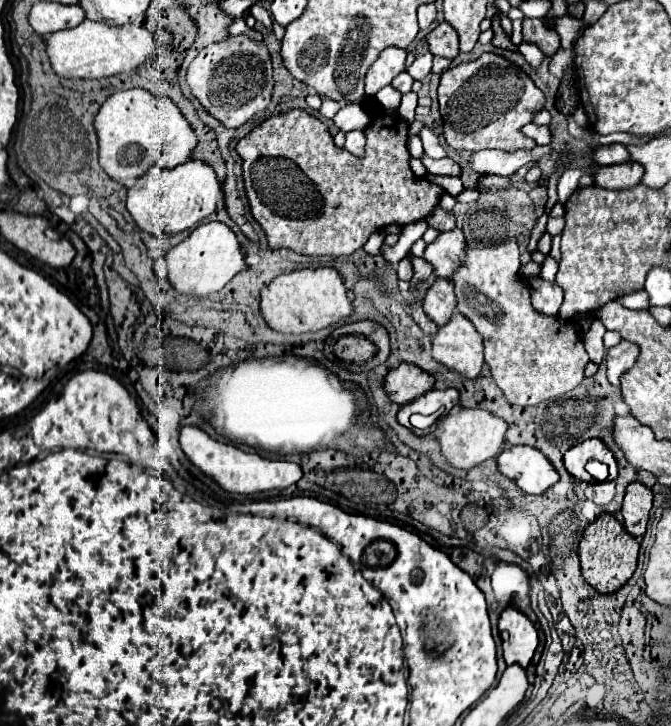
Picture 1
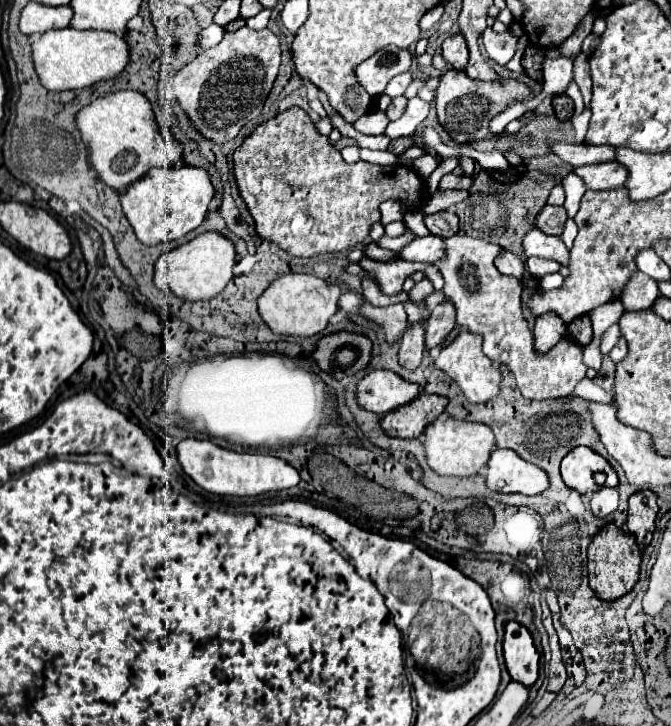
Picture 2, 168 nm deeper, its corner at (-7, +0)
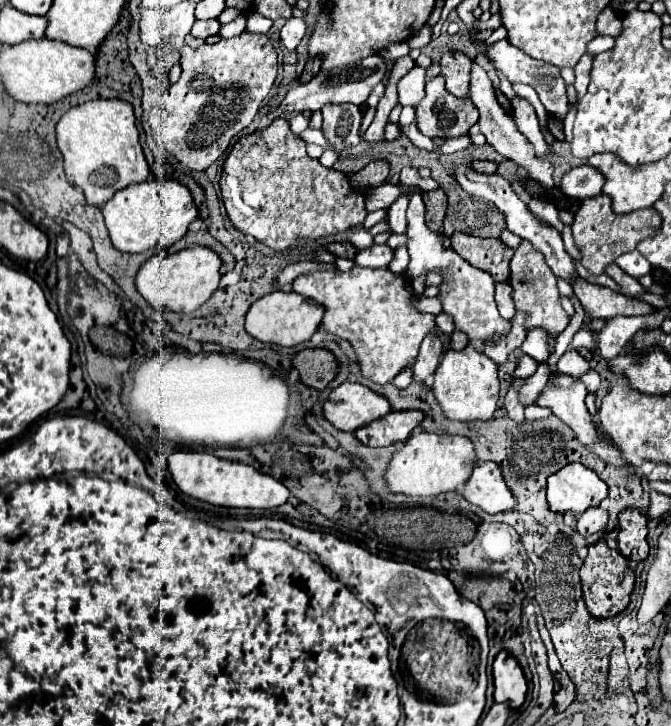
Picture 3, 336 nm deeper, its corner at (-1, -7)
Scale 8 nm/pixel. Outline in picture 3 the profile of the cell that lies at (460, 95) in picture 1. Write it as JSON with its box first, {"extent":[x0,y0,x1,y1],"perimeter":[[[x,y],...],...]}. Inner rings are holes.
{"extent":[414,75,478,137],"perimeter":[[[442,75],[426,81],[426,97],[414,107],[416,125],[428,137],[460,137],[478,121],[478,109],[470,99],[458,99],[446,91]]]}

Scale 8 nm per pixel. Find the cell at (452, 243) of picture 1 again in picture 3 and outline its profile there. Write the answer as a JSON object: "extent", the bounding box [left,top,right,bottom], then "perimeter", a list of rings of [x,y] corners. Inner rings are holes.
{"extent":[354,245,394,267],"perimeter":[[[372,245],[368,249],[360,249],[354,257],[354,263],[358,263],[360,267],[388,267],[388,263],[392,261],[394,251],[388,245]]]}

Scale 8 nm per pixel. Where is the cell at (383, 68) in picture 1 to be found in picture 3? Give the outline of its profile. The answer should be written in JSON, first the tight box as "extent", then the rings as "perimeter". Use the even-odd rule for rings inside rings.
{"extent":[266,55,388,125],"perimeter":[[[370,55],[370,57],[366,57],[366,59],[362,59],[362,61],[354,63],[354,65],[342,65],[342,67],[330,69],[330,71],[320,71],[308,83],[300,83],[298,87],[290,89],[286,93],[286,97],[282,99],[282,103],[278,105],[278,109],[270,111],[266,115],[266,121],[270,125],[274,119],[282,117],[284,113],[292,113],[292,111],[296,111],[296,113],[308,113],[308,111],[314,113],[314,111],[320,111],[328,103],[332,103],[332,105],[354,103],[354,105],[360,107],[360,105],[366,103],[374,83],[380,83],[386,75],[388,75],[386,63],[384,63],[384,59],[380,55]]]}

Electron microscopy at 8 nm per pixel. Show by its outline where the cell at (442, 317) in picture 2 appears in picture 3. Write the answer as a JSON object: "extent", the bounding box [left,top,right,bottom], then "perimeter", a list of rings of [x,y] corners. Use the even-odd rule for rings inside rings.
{"extent":[412,335,442,383],"perimeter":[[[428,335],[424,341],[422,341],[422,347],[420,347],[420,353],[418,353],[418,359],[416,363],[412,365],[412,379],[422,383],[428,375],[432,375],[442,359],[442,343],[436,335]]]}

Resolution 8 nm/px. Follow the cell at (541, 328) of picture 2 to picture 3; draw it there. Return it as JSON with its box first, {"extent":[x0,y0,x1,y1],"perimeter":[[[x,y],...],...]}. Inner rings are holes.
{"extent":[512,355,538,379],"perimeter":[[[522,355],[522,359],[518,361],[518,365],[516,365],[514,373],[512,373],[512,379],[526,379],[526,377],[530,377],[536,369],[538,369],[538,361],[534,361],[534,359],[528,357],[528,355]]]}

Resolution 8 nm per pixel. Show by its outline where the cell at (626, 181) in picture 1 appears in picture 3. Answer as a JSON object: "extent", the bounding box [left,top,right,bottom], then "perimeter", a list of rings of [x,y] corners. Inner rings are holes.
{"extent":[560,165,604,199],"perimeter":[[[580,165],[576,169],[570,169],[562,177],[560,191],[572,199],[588,199],[588,197],[596,197],[602,191],[602,185],[604,185],[604,177],[598,175],[594,167]]]}

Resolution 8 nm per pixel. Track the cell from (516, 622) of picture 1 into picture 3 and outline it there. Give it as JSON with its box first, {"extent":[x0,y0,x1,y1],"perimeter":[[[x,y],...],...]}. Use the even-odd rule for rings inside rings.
{"extent":[492,651,526,709],"perimeter":[[[502,651],[498,653],[494,665],[492,665],[492,677],[494,677],[494,701],[506,703],[510,709],[518,709],[526,699],[526,677],[516,663],[516,659]]]}

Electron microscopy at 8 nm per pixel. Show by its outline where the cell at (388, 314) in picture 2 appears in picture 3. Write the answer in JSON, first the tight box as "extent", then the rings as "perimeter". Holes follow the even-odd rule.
{"extent":[292,265,450,385],"perimeter":[[[354,265],[350,271],[316,271],[296,277],[292,291],[324,307],[322,327],[354,347],[362,377],[378,385],[390,383],[402,369],[416,361],[426,335],[438,335],[444,351],[450,349],[450,335],[436,327],[434,315],[422,313],[412,305],[414,291],[406,275],[394,275],[388,267],[364,269]]]}

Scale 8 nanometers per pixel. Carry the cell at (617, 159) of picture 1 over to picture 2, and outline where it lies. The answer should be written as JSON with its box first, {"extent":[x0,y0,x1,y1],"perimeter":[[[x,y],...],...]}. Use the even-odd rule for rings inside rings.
{"extent":[552,142,616,168],"perimeter":[[[556,142],[552,146],[552,152],[558,154],[566,164],[572,164],[574,168],[616,160],[616,148],[608,148],[606,144],[604,146],[592,146],[592,144]]]}

